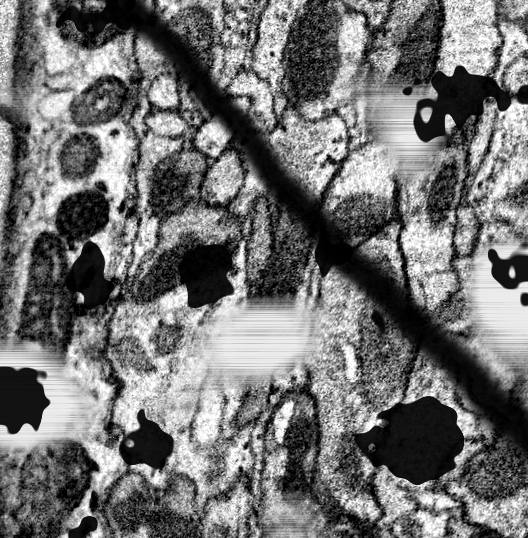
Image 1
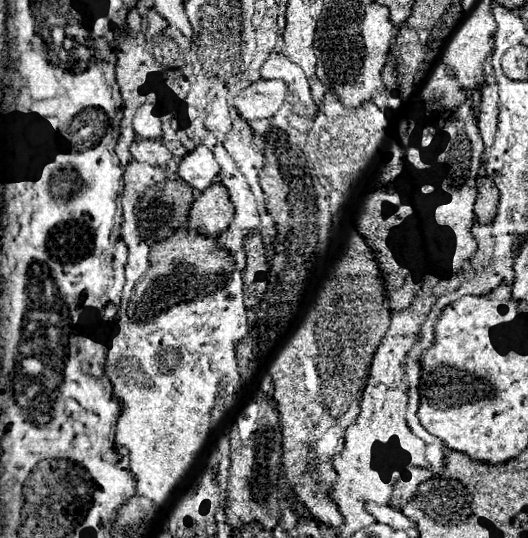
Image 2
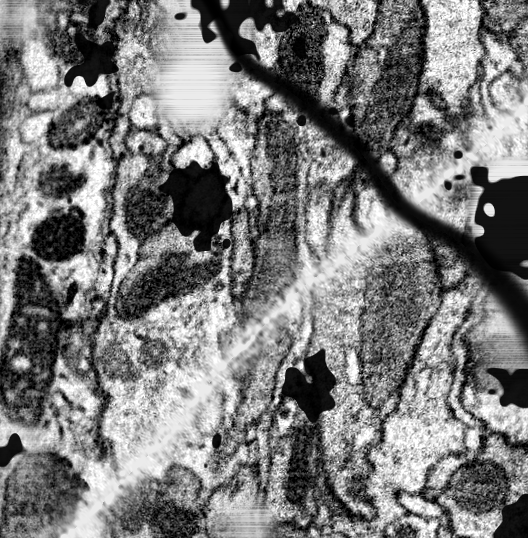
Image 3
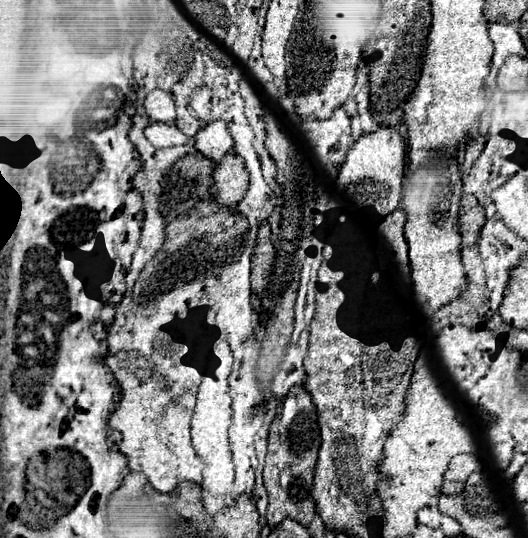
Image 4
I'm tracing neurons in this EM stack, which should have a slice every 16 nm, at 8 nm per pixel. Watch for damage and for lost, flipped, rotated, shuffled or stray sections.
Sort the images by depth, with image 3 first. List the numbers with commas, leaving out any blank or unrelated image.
3, 2, 1, 4

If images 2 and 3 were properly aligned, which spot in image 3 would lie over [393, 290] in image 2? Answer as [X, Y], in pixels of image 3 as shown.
[445, 271]

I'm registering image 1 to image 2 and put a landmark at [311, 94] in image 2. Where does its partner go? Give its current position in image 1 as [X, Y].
[273, 108]

